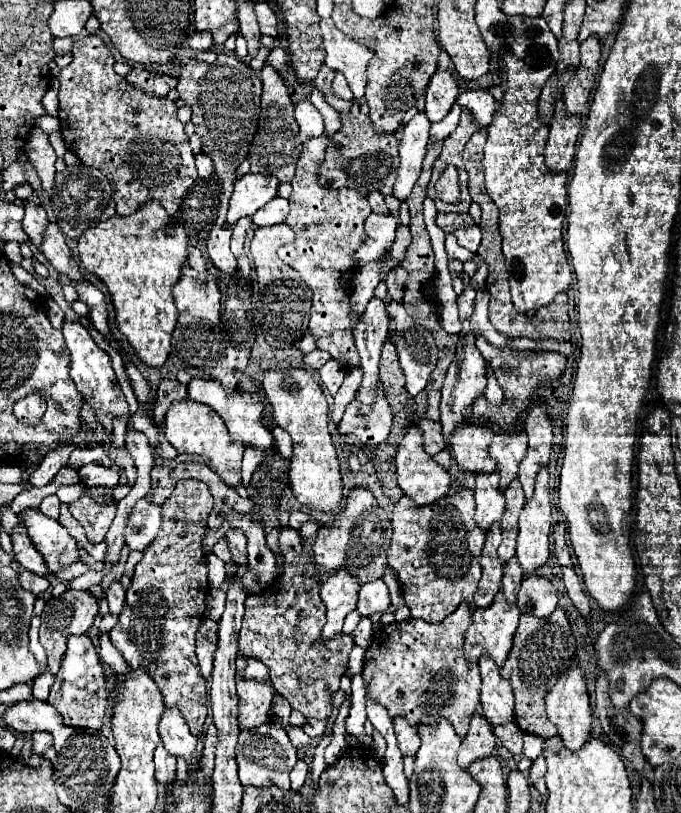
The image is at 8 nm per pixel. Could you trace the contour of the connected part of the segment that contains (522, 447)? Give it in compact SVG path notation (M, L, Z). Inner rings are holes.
M512 431L512 433L496 433L496 439L492 441L490 455L496 461L498 473L500 473L500 491L506 491L508 485L516 479L520 461L526 455L526 435L524 431Z

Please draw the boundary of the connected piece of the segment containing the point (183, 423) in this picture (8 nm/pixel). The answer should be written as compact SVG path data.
M182 399L172 403L172 407L166 413L164 421L164 435L168 443L178 451L178 453L194 453L200 457L206 457L210 467L218 473L218 477L232 489L242 485L240 479L240 463L242 463L242 443L234 443L228 435L228 429L224 427L224 421L216 411L212 411L208 405L196 403L192 399Z

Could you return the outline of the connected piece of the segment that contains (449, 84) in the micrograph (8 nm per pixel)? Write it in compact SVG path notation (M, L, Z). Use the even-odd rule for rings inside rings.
M436 71L426 89L426 115L432 123L442 121L458 97L458 85L448 71Z

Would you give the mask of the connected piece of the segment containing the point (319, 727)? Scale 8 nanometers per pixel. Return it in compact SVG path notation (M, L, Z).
M306 719L306 723L302 725L302 729L304 729L304 733L306 733L308 737L318 737L318 735L322 735L322 733L324 733L324 727L326 727L326 723L320 721L320 719Z

